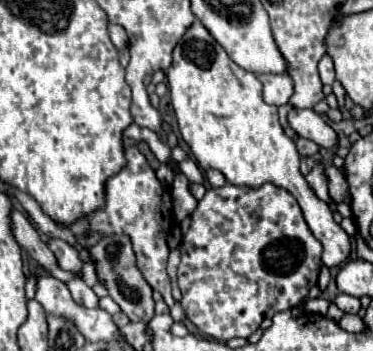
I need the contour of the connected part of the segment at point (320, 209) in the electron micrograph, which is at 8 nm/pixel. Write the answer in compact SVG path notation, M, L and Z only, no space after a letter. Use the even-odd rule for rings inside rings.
M195 20L177 42L173 62L167 70L167 84L179 132L203 170L215 168L223 172L229 184L237 186L259 188L269 182L289 190L297 198L309 230L323 244L323 264L333 268L349 260L353 250L351 238L301 176L301 156L295 142L283 134L277 106L263 100L257 76L237 66L199 20Z

